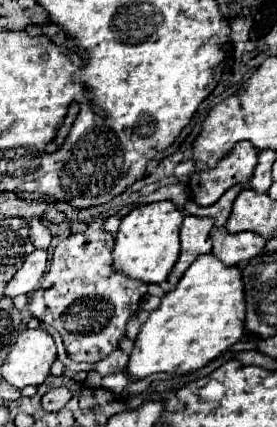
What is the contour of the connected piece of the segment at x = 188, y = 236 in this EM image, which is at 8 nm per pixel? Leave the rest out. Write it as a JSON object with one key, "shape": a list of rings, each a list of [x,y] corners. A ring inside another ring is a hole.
{"shape":[[[186,216],[180,228],[180,244],[182,244],[182,252],[178,256],[178,264],[174,264],[168,282],[172,286],[178,284],[180,276],[186,272],[186,268],[194,262],[196,256],[200,254],[208,254],[212,250],[212,244],[208,242],[208,234],[210,228],[214,226],[214,220],[210,218],[194,218],[194,216]]]}

